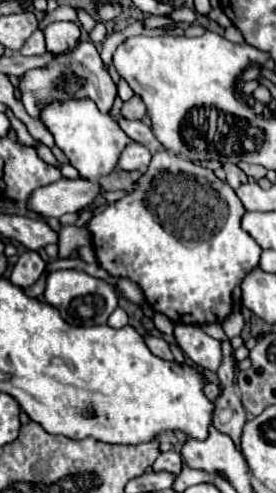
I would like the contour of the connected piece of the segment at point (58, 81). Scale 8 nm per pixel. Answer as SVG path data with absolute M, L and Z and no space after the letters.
M80 42L74 50L52 56L52 60L46 66L24 72L18 78L18 88L22 94L22 104L26 106L26 112L30 116L40 116L40 106L44 106L48 98L90 98L104 114L112 108L112 102L116 98L116 84L110 78L92 42Z

